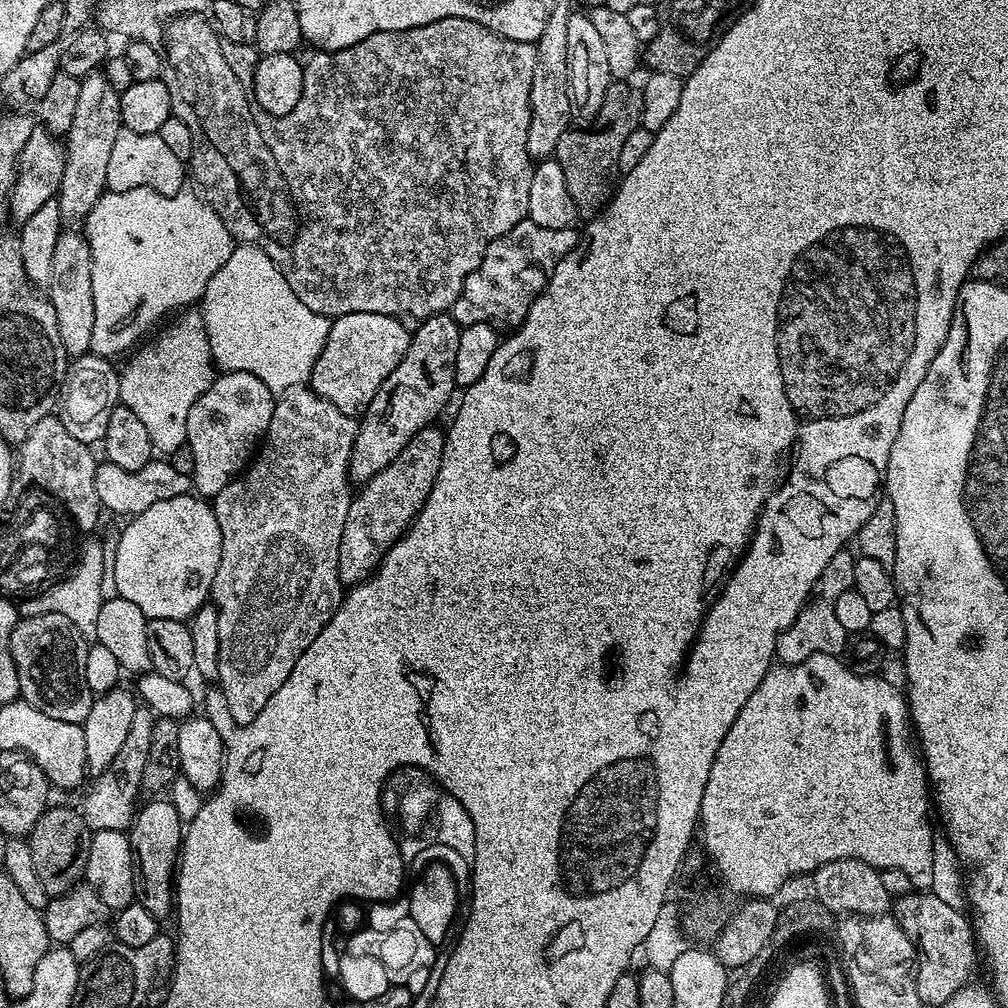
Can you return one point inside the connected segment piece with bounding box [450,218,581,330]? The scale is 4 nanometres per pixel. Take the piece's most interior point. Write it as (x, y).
(515, 269)

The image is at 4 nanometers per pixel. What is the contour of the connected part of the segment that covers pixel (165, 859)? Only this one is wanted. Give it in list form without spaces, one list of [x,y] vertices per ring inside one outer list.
[[[152,798],[144,809],[135,813],[130,824],[130,839],[132,851],[138,861],[138,902],[150,910],[157,918],[164,918],[164,915],[171,913],[174,908],[174,877],[178,872],[178,857],[182,847],[182,837],[186,831],[185,825],[180,824],[180,812],[171,804],[168,798]]]

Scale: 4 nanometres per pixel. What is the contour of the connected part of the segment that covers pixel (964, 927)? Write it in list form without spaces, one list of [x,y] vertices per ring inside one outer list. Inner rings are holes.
[[[908,890],[895,902],[900,928],[910,938],[918,953],[916,989],[921,1005],[943,1006],[946,1001],[963,993],[978,960],[978,945],[972,921],[961,909],[942,902],[930,890]]]

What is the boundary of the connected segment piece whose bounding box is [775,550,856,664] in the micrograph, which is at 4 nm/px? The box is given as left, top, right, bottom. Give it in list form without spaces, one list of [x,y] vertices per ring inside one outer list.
[[[848,550],[834,554],[834,558],[830,558],[830,562],[826,562],[826,570],[822,570],[822,574],[818,574],[818,582],[814,582],[812,593],[802,606],[798,618],[794,618],[794,622],[788,629],[780,633],[775,654],[775,659],[779,663],[797,664],[806,662],[806,658],[810,658],[814,654],[835,656],[843,653],[850,634],[846,630],[842,630],[838,617],[834,615],[834,606],[838,603],[839,596],[846,594],[846,590],[852,587],[855,565],[856,556],[848,553]]]

